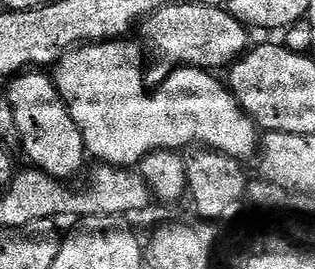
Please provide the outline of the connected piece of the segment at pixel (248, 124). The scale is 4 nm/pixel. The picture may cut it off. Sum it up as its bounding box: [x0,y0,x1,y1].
[52,41,260,169]

